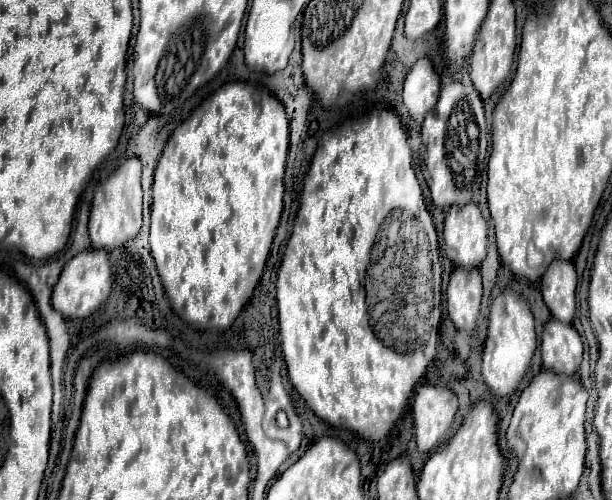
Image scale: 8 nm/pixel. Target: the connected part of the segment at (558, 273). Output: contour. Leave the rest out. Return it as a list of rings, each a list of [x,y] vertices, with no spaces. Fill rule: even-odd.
[[[552,262],[546,276],[540,280],[540,290],[544,304],[550,308],[552,316],[560,322],[570,324],[576,312],[576,270],[572,262]]]

